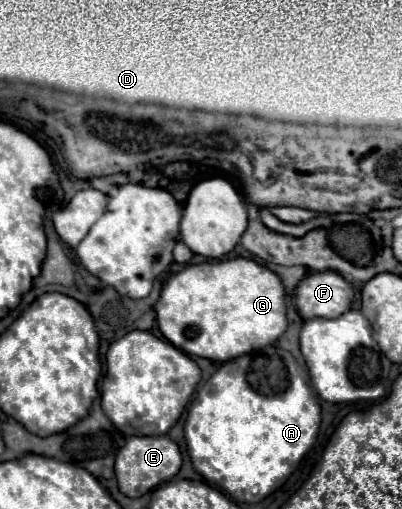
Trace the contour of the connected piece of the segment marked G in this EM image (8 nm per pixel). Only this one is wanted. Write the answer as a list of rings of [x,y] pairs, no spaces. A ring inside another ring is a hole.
[[[250,258],[212,260],[202,264],[190,264],[182,272],[172,274],[165,281],[160,300],[154,306],[158,328],[168,342],[186,354],[208,358],[214,362],[226,362],[242,354],[260,350],[276,342],[286,330],[286,304],[284,286],[280,278],[266,266],[256,264]]]

